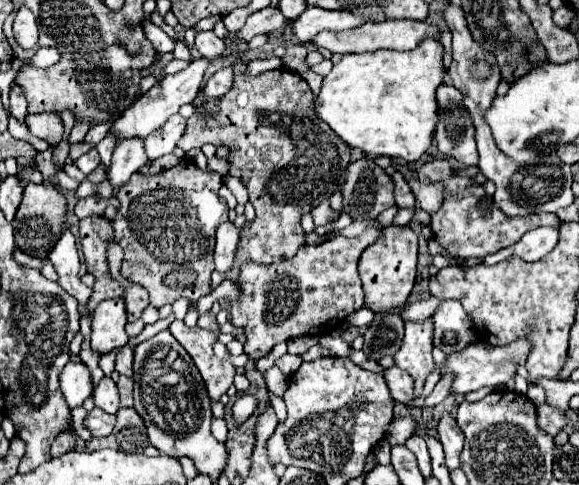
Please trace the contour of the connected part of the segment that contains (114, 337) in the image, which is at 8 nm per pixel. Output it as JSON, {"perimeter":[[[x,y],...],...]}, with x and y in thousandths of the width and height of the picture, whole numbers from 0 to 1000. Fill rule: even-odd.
{"perimeter":[[[209,614],[178,619],[157,643],[157,718],[171,730],[185,730],[219,709],[216,685],[219,643]]]}

